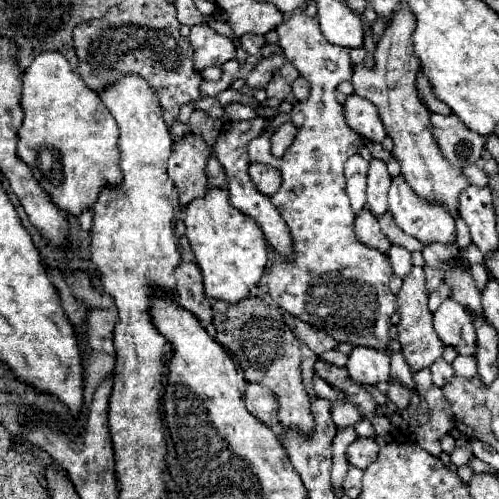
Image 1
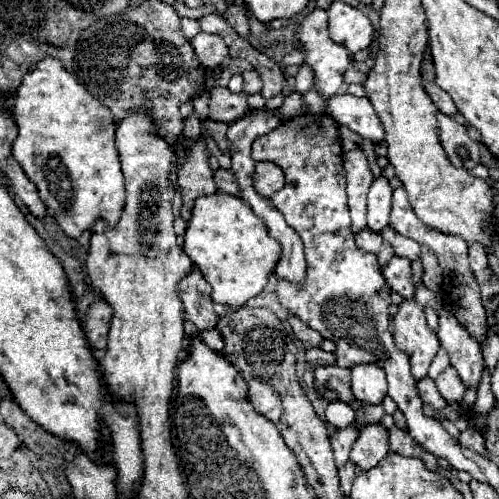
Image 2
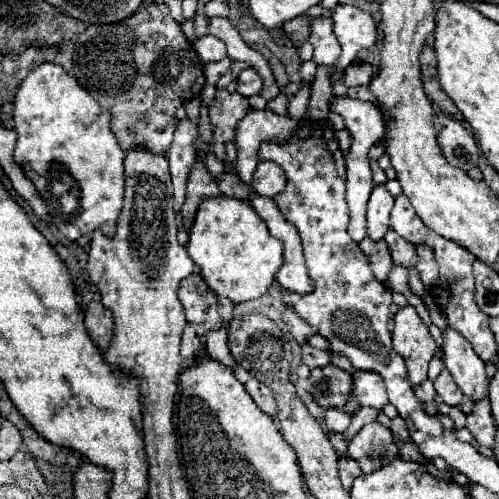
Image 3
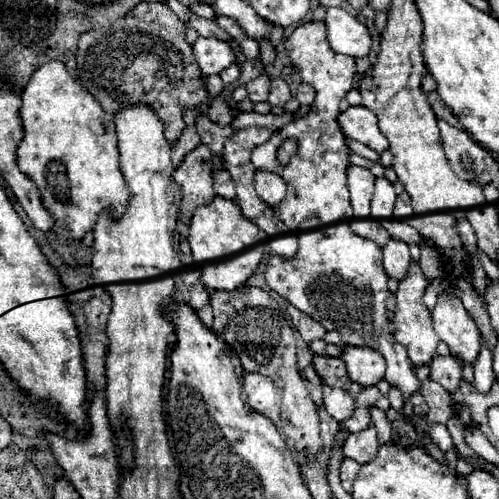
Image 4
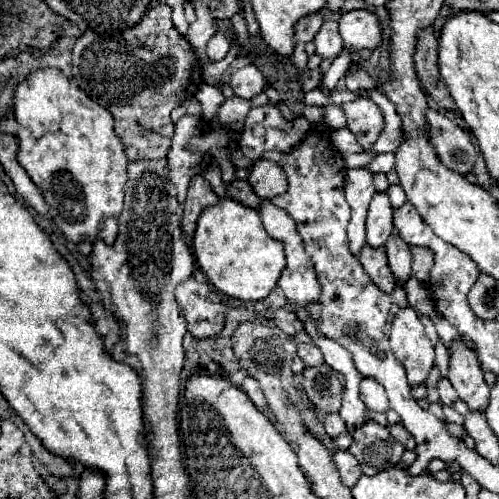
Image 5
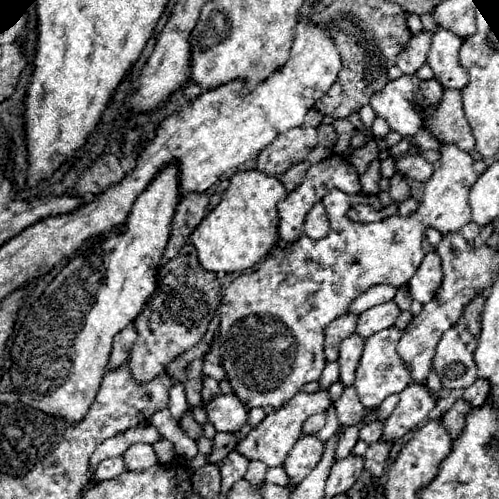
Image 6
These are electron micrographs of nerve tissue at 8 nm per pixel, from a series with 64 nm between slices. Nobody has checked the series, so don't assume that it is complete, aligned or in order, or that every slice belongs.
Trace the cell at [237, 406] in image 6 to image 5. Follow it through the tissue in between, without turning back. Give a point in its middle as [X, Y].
[375, 397]

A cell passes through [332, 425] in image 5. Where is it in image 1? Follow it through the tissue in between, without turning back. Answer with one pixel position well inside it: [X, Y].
[344, 413]

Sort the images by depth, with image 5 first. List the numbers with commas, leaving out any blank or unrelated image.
5, 3, 2, 4, 1, 6

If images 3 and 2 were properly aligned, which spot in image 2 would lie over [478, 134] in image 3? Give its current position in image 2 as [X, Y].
[478, 134]

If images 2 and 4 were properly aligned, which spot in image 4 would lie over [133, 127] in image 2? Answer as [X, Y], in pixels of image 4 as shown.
[135, 134]

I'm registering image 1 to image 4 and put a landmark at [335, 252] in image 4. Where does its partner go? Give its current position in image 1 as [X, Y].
[339, 265]

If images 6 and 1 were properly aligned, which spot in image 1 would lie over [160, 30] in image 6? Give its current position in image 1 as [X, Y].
[17, 204]

